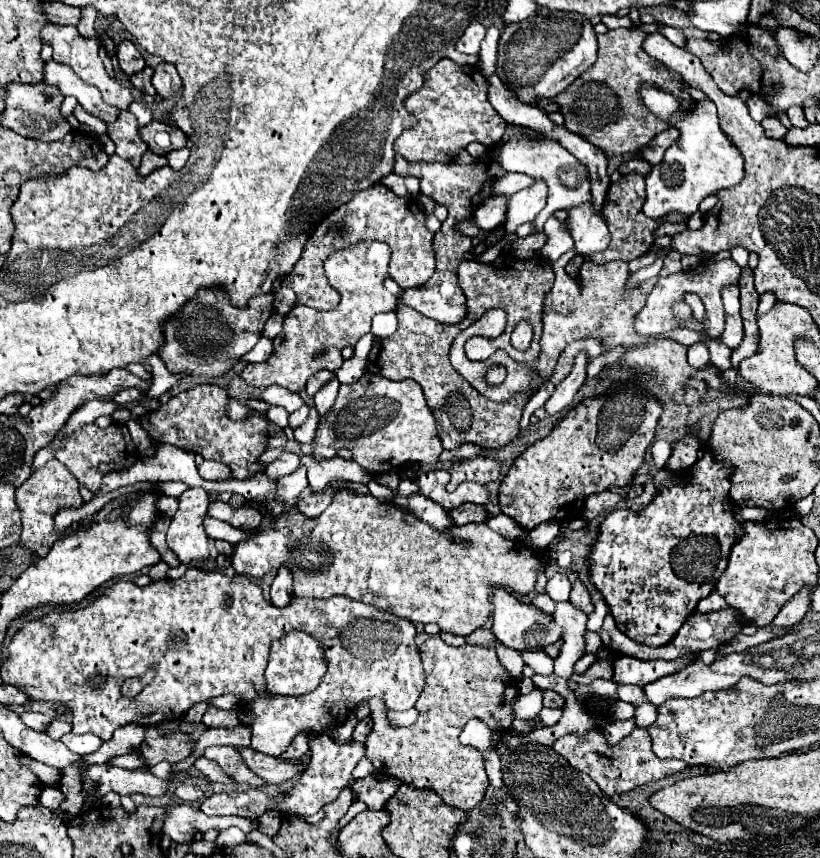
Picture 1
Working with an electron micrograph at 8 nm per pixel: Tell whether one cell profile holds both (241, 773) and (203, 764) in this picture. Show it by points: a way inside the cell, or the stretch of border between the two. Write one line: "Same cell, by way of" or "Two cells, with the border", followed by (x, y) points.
Two cells, with the border (202, 757), (217, 762), (233, 781)

